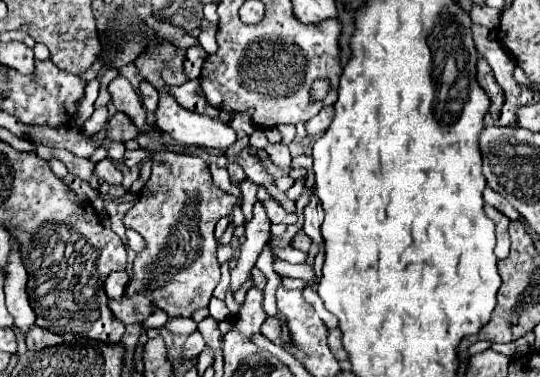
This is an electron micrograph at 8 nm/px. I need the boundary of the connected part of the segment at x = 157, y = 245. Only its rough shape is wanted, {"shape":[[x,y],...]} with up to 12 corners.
{"shape":[[160,151],[124,217],[146,239],[144,289],[109,300],[124,325],[156,301],[206,309],[214,225],[236,203],[200,157]]}

